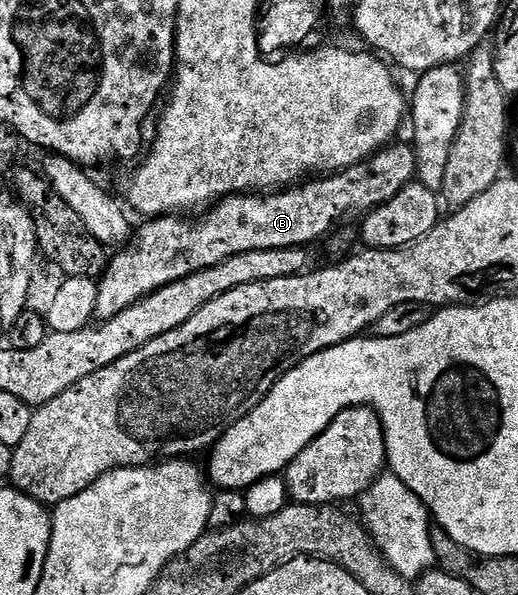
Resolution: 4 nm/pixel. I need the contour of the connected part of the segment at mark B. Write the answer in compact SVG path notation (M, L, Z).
M393 143L379 152L356 164L353 168L329 175L327 178L312 178L295 186L289 186L275 194L237 194L225 196L223 200L213 203L210 210L195 224L192 218L173 218L162 216L149 219L144 225L135 229L134 235L127 246L108 261L108 268L98 283L98 306L96 320L103 322L122 314L130 306L134 306L142 298L178 282L195 272L206 270L210 266L218 266L218 262L226 262L226 258L234 258L238 254L246 254L250 250L278 250L279 248L303 248L312 246L315 240L327 237L341 223L347 212L357 208L360 214L382 206L398 194L398 190L413 183L416 176L416 153L411 143Z

